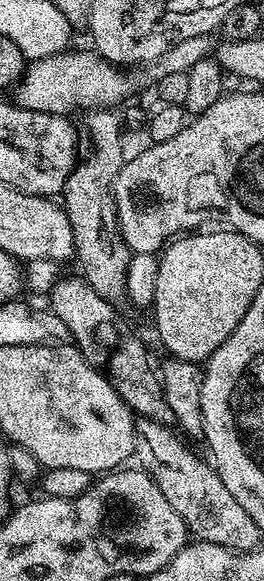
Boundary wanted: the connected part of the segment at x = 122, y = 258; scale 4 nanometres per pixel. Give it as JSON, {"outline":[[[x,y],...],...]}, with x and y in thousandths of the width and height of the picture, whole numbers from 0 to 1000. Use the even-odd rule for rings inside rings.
{"outline":[[[371,188],[318,200],[322,225],[337,231],[337,246],[352,255],[341,256],[337,269],[326,274],[318,269],[277,289],[277,296],[246,313],[239,355],[277,389],[288,425],[284,453],[307,458],[303,472],[337,485],[345,497],[360,497],[360,504],[375,504],[394,515],[443,518],[443,513],[473,508],[473,473],[489,468],[496,434],[458,404],[443,355],[428,337],[428,313],[481,272],[473,253],[458,248],[458,212],[428,196],[424,189]]]}

